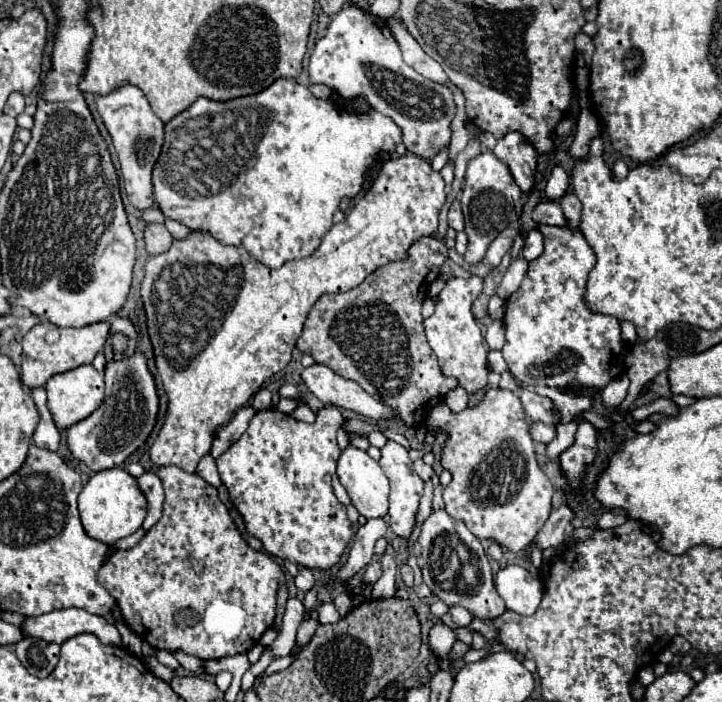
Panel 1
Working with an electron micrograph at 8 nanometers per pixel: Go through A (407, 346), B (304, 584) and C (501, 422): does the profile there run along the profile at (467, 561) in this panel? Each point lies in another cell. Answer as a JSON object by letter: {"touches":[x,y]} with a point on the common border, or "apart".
{"A":"apart","B":"apart","C":{"touches":[465,525]}}

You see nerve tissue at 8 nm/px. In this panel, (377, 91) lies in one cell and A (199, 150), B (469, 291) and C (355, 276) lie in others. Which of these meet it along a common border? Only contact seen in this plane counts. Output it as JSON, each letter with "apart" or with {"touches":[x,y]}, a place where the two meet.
{"A":{"touches":[391,119]},"B":"apart","C":{"touches":[419,155]}}

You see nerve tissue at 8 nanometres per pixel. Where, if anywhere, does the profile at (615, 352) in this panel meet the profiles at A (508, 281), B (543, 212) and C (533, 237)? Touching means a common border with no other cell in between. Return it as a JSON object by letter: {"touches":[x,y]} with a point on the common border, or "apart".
{"A":{"touches":[521,280]},"B":{"touches":[556,225]},"C":{"touches":[542,244]}}

